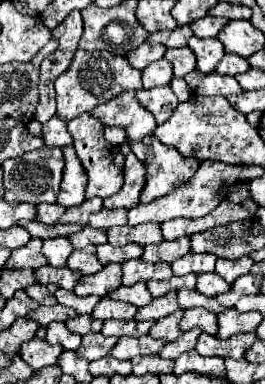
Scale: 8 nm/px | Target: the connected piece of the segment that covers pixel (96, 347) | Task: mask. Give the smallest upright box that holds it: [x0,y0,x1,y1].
[75,333,117,361]

